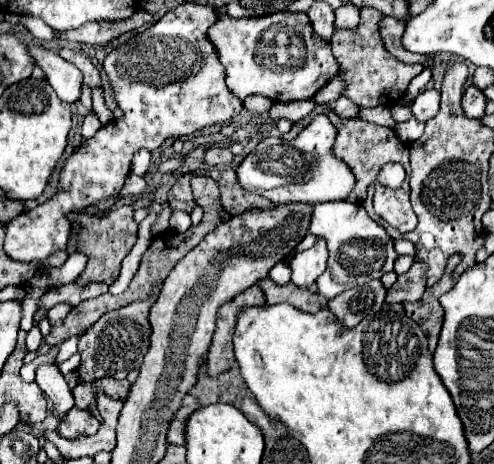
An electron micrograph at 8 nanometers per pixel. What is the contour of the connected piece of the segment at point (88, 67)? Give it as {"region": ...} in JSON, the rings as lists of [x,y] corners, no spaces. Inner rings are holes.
{"region":[[[60,48],[58,50],[60,56],[64,56],[64,60],[72,62],[84,76],[84,82],[88,82],[88,86],[100,86],[100,74],[96,70],[96,66],[82,54],[74,52],[74,50],[68,50],[68,48]]]}

